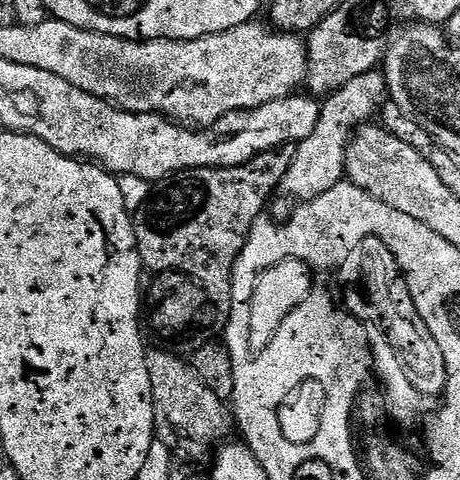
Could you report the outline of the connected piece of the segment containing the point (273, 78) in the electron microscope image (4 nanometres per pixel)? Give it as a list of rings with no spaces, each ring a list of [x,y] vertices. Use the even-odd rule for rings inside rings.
[[[243,25],[231,32],[224,33],[223,35],[209,35],[205,38],[195,39],[193,41],[175,41],[175,40],[130,40],[126,36],[105,35],[101,30],[95,32],[95,36],[99,42],[99,73],[93,78],[93,85],[89,85],[88,81],[85,81],[80,77],[72,77],[70,82],[73,87],[79,87],[85,92],[89,92],[104,100],[108,100],[116,106],[122,109],[133,112],[135,114],[151,114],[162,115],[178,123],[187,126],[196,126],[199,128],[211,128],[219,120],[223,119],[229,114],[235,112],[245,112],[247,110],[263,110],[267,105],[277,103],[290,96],[294,95],[300,88],[298,88],[303,82],[308,81],[308,64],[307,64],[307,45],[302,40],[292,40],[289,36],[283,36],[281,34],[273,34],[269,30],[253,30],[252,25]]]

